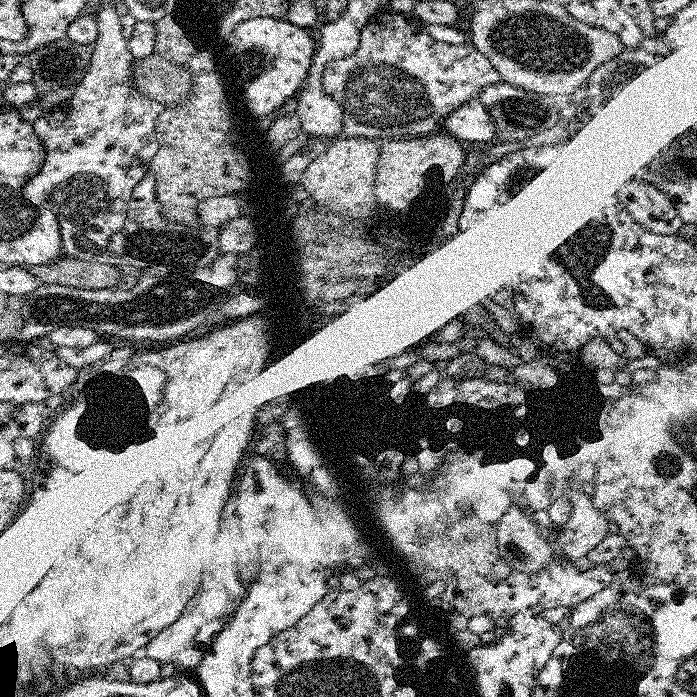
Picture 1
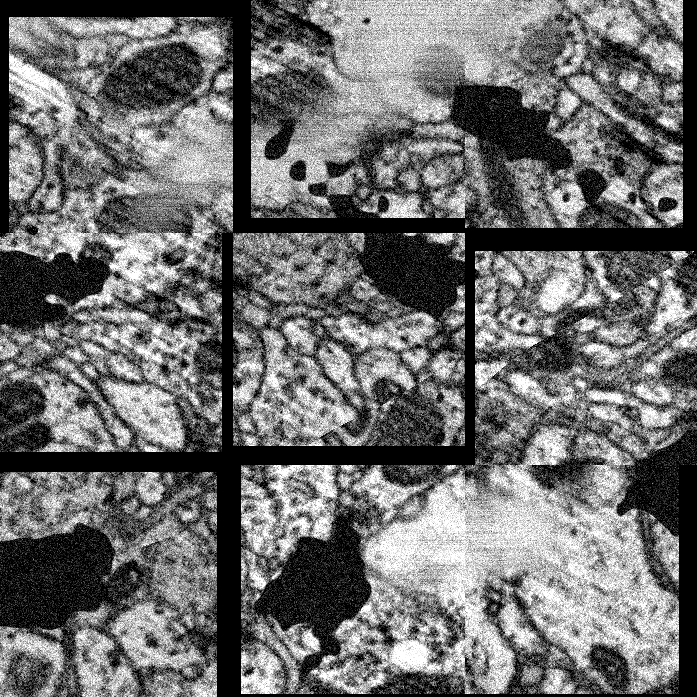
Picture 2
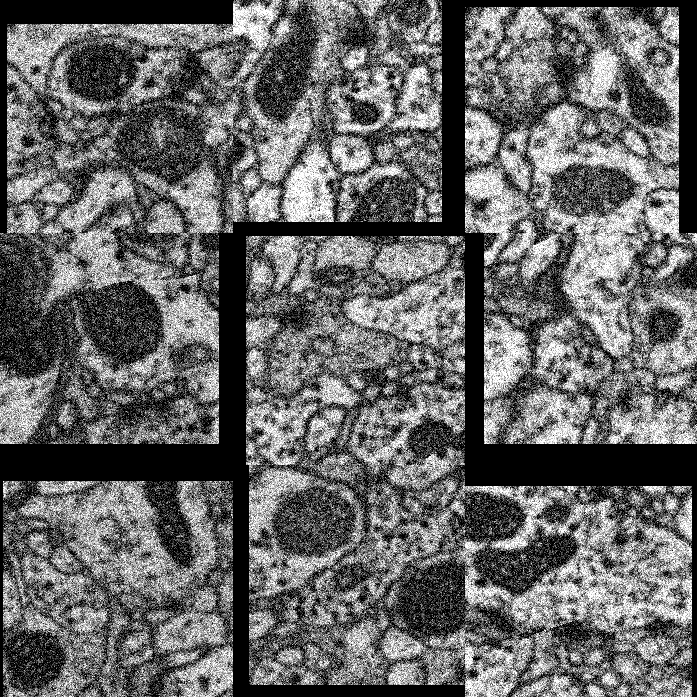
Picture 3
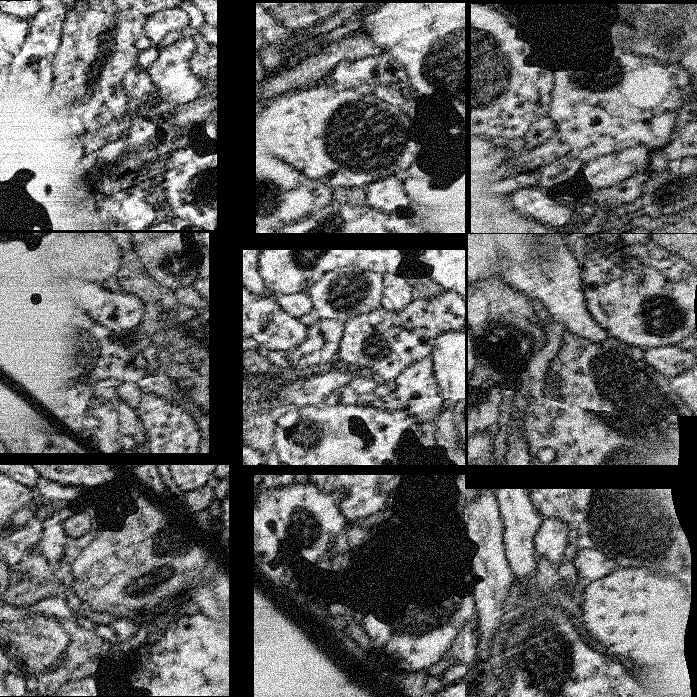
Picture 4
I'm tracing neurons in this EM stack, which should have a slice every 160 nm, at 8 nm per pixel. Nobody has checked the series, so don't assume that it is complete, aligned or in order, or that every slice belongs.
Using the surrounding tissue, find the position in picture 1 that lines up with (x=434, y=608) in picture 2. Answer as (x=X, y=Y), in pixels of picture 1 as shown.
(x=320, y=587)

